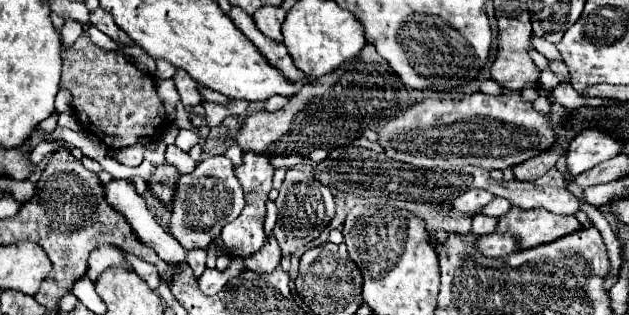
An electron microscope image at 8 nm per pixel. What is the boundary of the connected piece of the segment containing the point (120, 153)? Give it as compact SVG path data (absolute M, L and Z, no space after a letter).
M135 144L131 148L121 148L121 150L109 150L111 158L117 160L119 164L125 166L139 166L143 162L143 154L149 150L149 144Z

